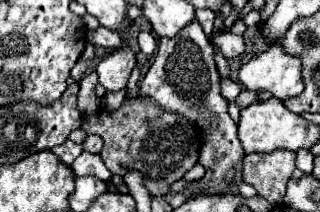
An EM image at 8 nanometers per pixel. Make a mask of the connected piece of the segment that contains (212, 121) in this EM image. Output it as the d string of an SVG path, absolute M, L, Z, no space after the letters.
M196 18L174 38L160 38L156 60L142 80L140 96L152 98L160 108L182 114L198 126L202 136L198 162L206 168L206 176L188 184L188 188L204 188L206 194L224 194L230 180L234 178L236 164L244 158L244 150L236 136L236 124L228 114L228 102L220 94L220 74L214 64L210 38L204 34Z

